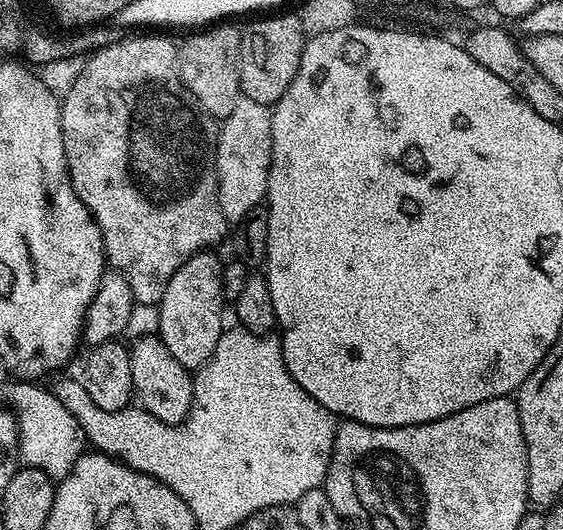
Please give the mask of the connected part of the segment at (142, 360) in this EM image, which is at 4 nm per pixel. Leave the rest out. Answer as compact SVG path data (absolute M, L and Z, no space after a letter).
M154 333L130 343L129 349L129 365L133 371L133 388L138 405L157 416L157 420L161 420L166 426L177 426L186 420L187 413L191 411L195 387L192 371L177 364L177 359L169 353L169 348L165 348L163 341Z

